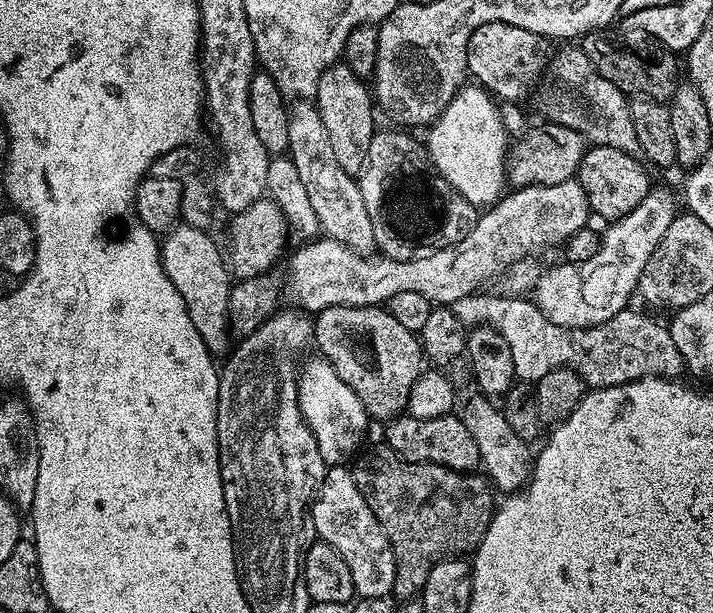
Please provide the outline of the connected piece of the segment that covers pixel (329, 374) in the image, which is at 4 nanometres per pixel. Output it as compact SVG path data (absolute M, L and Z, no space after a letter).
M323 358L317 361L299 373L299 408L315 436L324 464L341 467L349 463L350 456L359 448L370 425L370 417L361 399L346 386L346 382L342 382L332 364Z

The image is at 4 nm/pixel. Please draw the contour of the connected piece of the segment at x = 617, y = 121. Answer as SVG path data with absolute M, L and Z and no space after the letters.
M583 47L561 48L564 49L547 65L546 79L543 81L544 112L549 116L549 121L582 134L589 145L639 153L640 143L638 134L634 134L634 122L630 118L629 97L614 82L602 78Z

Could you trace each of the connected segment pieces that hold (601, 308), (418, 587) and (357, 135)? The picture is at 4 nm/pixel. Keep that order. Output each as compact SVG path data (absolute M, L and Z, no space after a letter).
M653 187L647 198L633 212L626 214L620 220L611 221L605 227L608 229L603 229L600 237L600 249L592 258L581 264L561 262L562 264L557 268L552 268L549 272L547 269L535 286L535 304L550 322L554 322L558 326L594 327L613 318L619 311L629 307L628 299L636 292L638 282L642 278L642 270L646 270L646 262L650 258L650 254L654 254L662 234L666 234L666 229L669 228L670 222L677 214L678 207L676 208L676 200L672 197L671 190Z
M387 446L370 449L357 462L356 468L351 469L351 473L354 482L358 482L358 490L362 490L370 510L374 510L374 514L394 550L396 577L392 587L393 597L419 597L426 586L426 578L430 578L430 570L434 570L437 562L445 558L460 558L465 554L475 553L476 547L482 542L492 521L494 488L488 476L484 474L455 472L446 466L437 464L415 464L404 460L394 449Z
M337 62L331 64L322 74L314 97L322 126L326 126L326 134L330 134L330 146L338 157L338 163L342 165L342 170L353 174L359 174L363 170L366 150L370 150L370 138L378 131L374 96L369 85L367 88L364 84L367 83L358 74L354 74L348 64Z

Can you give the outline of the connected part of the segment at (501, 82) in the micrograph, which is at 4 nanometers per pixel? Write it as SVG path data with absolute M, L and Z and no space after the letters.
M495 20L478 26L470 34L468 43L468 71L479 87L499 101L523 102L528 91L541 79L546 60L540 57L541 37L530 34L519 23Z

